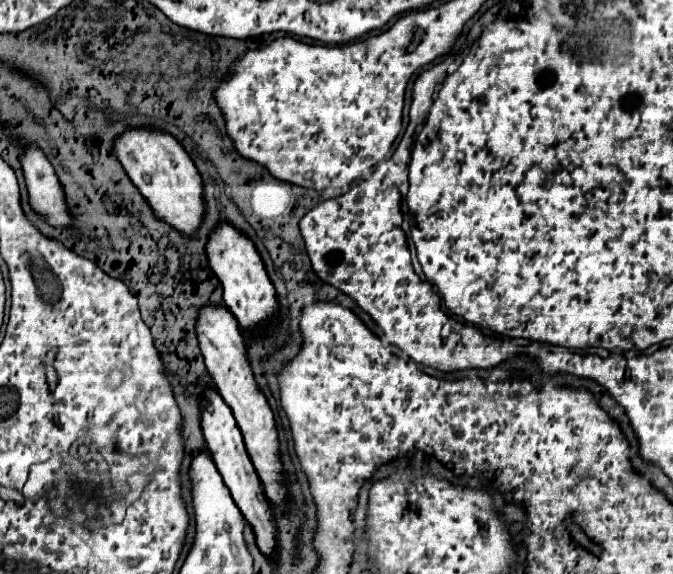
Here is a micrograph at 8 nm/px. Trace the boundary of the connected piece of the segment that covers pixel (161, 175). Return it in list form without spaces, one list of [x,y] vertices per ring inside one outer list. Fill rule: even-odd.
[[[130,130],[116,140],[114,152],[124,166],[128,178],[136,184],[140,194],[150,204],[156,218],[178,230],[182,236],[194,238],[206,214],[204,184],[182,144],[170,134]]]

